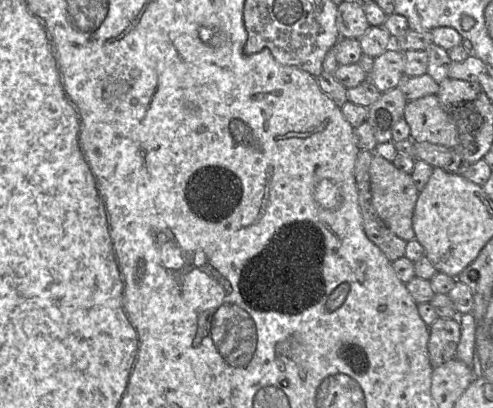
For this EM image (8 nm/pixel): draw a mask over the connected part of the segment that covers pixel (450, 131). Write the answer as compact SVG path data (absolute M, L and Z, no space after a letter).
M437 95L408 101L404 119L414 142L429 142L447 148L459 144L457 125Z

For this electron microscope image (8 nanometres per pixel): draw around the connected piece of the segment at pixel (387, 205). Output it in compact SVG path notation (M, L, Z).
M374 153L370 164L370 189L373 207L389 230L406 242L415 239L412 217L420 192L411 174L397 169L392 162Z

